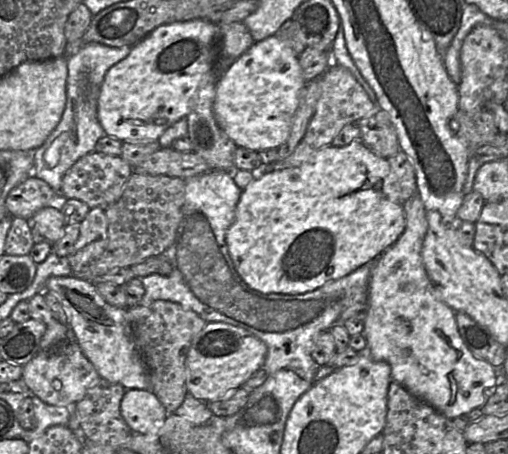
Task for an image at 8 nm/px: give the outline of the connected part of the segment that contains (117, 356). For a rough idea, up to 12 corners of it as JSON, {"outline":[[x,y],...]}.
{"outline":[[50,277],[71,336],[101,378],[150,390],[128,308]]}

